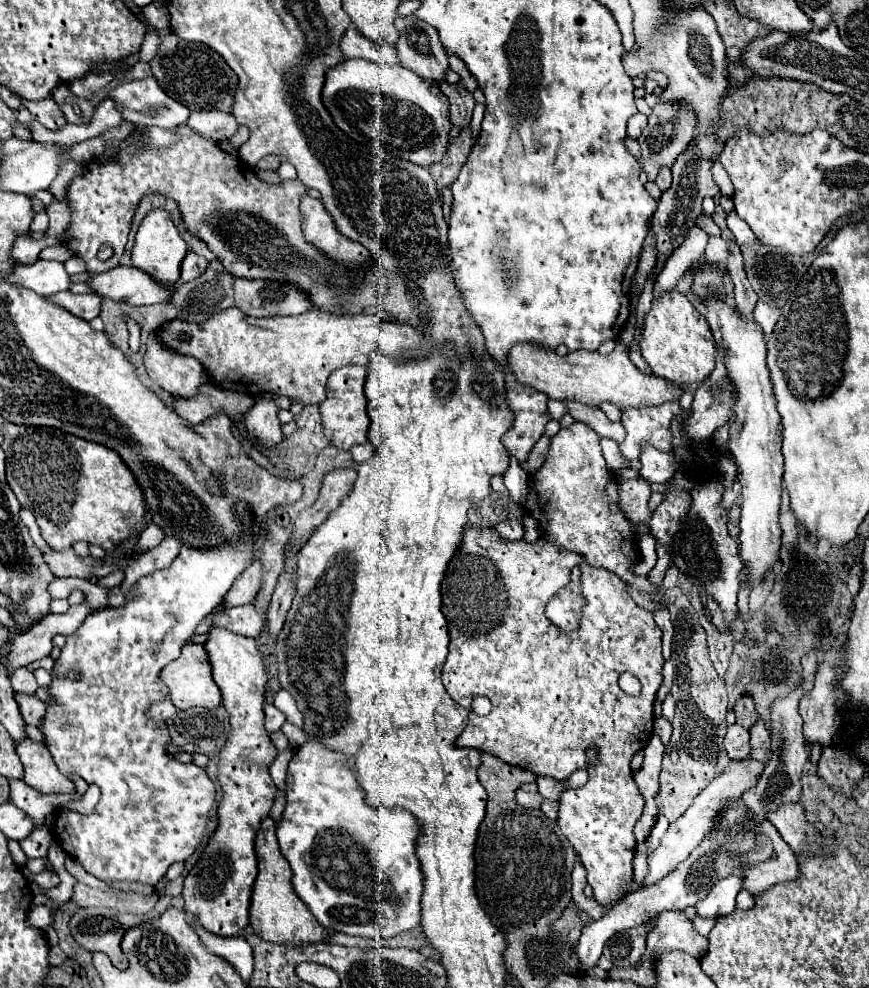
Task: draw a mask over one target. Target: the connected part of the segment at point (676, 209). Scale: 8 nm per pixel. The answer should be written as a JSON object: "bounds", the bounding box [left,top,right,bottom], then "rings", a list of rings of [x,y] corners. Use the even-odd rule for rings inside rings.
{"bounds":[653,143,719,257],"rings":[[[693,143],[677,157],[675,165],[671,167],[673,171],[673,183],[667,191],[663,191],[657,211],[653,215],[653,233],[657,237],[657,251],[659,257],[669,257],[687,237],[689,229],[695,225],[695,219],[703,213],[701,201],[705,197],[717,197],[719,195],[719,187],[711,177],[711,167],[713,167],[715,159],[701,159],[701,155],[697,155],[697,147],[693,147]]]}

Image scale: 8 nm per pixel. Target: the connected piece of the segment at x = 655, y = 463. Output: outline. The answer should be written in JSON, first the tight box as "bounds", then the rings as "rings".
{"bounds":[639,443,677,483],"rings":[[[641,443],[641,469],[639,473],[649,481],[649,483],[665,483],[669,477],[673,477],[673,471],[677,465],[673,453],[663,453],[651,447],[649,443]]]}

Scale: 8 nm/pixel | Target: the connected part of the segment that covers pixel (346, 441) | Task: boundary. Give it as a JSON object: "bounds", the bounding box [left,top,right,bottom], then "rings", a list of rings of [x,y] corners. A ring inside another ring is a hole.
{"bounds":[319,365,369,449],"rings":[[[353,365],[341,367],[333,371],[327,381],[327,399],[319,405],[321,407],[321,421],[325,427],[325,437],[331,445],[339,449],[351,449],[353,445],[365,443],[369,437],[369,413],[367,413],[367,397],[365,397],[365,379],[367,369]]]}

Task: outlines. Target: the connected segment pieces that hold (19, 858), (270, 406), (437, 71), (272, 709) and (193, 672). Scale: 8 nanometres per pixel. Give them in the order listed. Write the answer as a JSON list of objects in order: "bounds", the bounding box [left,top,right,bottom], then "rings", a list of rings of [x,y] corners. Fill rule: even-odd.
[{"bounds":[8,840,28,867],"rings":[[[9,840],[8,850],[15,863],[20,867],[23,867],[27,862],[28,858],[26,857],[25,853],[21,849],[19,843],[15,840]]]},{"bounds":[245,399,283,447],"rings":[[[261,399],[257,401],[251,411],[245,415],[245,427],[257,443],[263,447],[273,447],[283,439],[281,423],[277,419],[277,405],[273,399]]]},{"bounds":[395,15,449,83],"rings":[[[413,15],[397,17],[395,27],[399,29],[397,55],[401,65],[425,79],[439,83],[449,63],[447,53],[439,43],[435,27],[429,27],[429,23],[413,19]]]},{"bounds":[264,703,286,731],"rings":[[[272,703],[265,704],[264,713],[265,727],[267,727],[267,731],[275,731],[275,727],[281,727],[281,725],[286,721],[284,714]]]},{"bounds":[161,643,221,709],"rings":[[[185,643],[185,647],[181,647],[181,655],[161,669],[161,681],[169,687],[171,693],[169,697],[177,709],[189,709],[189,707],[215,709],[221,705],[221,691],[213,681],[209,655],[205,651],[205,645],[201,643]]]}]

